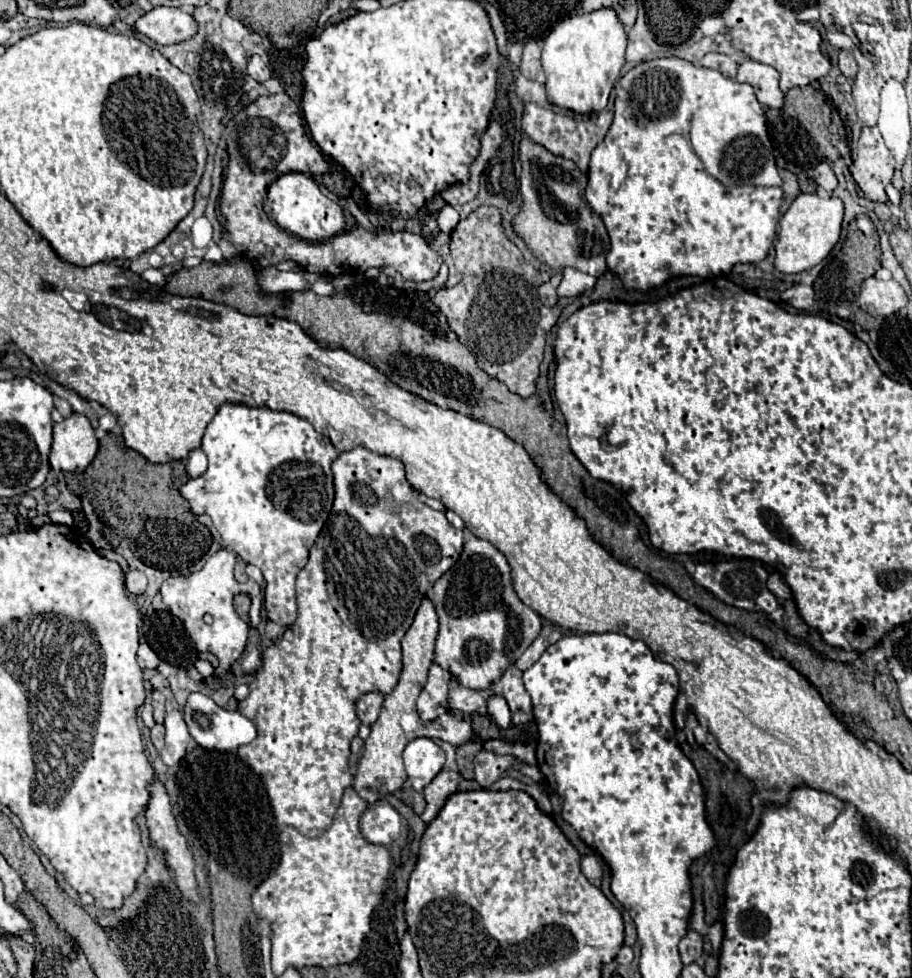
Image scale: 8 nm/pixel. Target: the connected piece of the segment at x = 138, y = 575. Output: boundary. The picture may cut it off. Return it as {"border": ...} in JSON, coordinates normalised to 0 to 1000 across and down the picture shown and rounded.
{"border":[[[143,583],[143,585],[138,587],[138,601],[140,601],[140,605],[143,605],[145,609],[158,607],[158,605],[160,605],[160,599],[162,599],[162,595],[160,595],[160,589],[158,589],[156,585]]]}

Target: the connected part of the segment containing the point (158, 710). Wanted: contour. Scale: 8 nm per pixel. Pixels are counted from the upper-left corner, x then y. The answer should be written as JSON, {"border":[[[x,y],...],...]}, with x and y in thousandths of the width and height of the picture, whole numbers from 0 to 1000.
{"border":[[[167,708],[167,722],[169,722],[169,736],[173,738],[173,740],[178,740],[178,736],[180,736],[180,712],[175,710],[175,708]]]}

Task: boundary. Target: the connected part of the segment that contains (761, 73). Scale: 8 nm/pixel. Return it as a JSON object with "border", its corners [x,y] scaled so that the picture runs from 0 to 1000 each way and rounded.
{"border":[[[818,61],[809,70],[809,84],[818,84],[829,92],[829,100],[840,110],[857,110],[860,96],[853,90],[855,76],[840,65],[833,65],[829,61]]]}

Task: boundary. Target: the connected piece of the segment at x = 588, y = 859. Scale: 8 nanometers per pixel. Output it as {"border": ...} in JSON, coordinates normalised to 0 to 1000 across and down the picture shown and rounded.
{"border":[[[651,873],[643,874],[637,877],[637,891],[647,904],[658,908],[661,896],[661,888],[656,877]]]}

